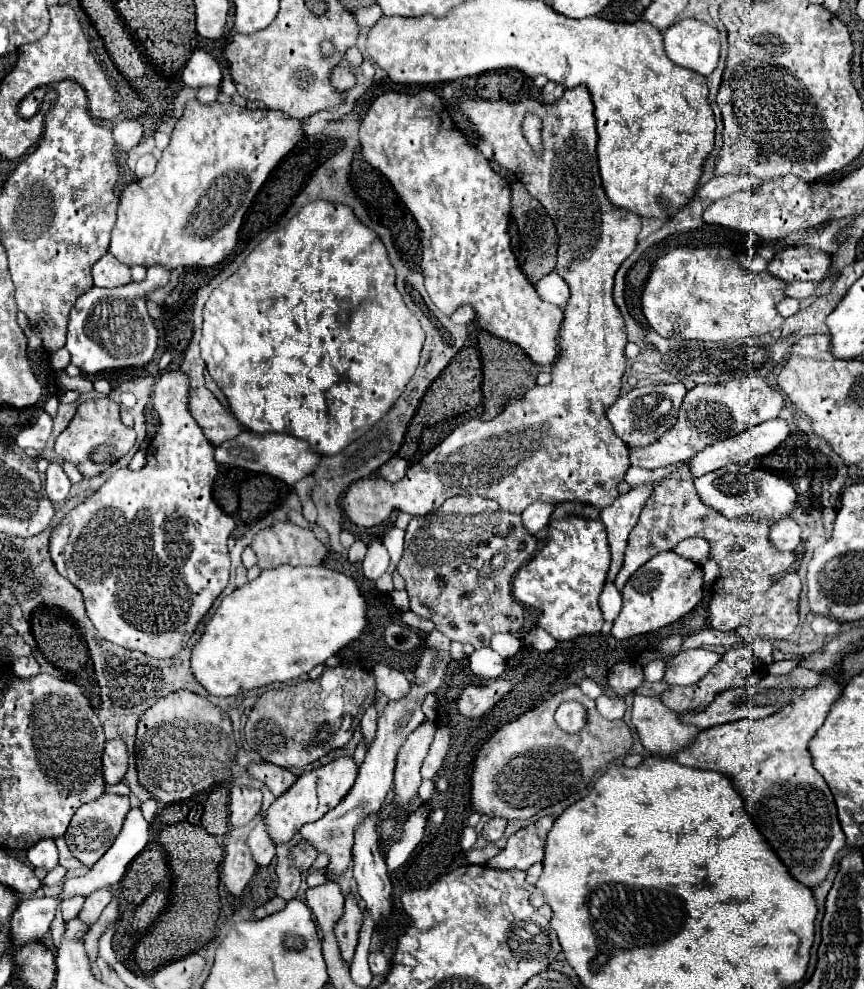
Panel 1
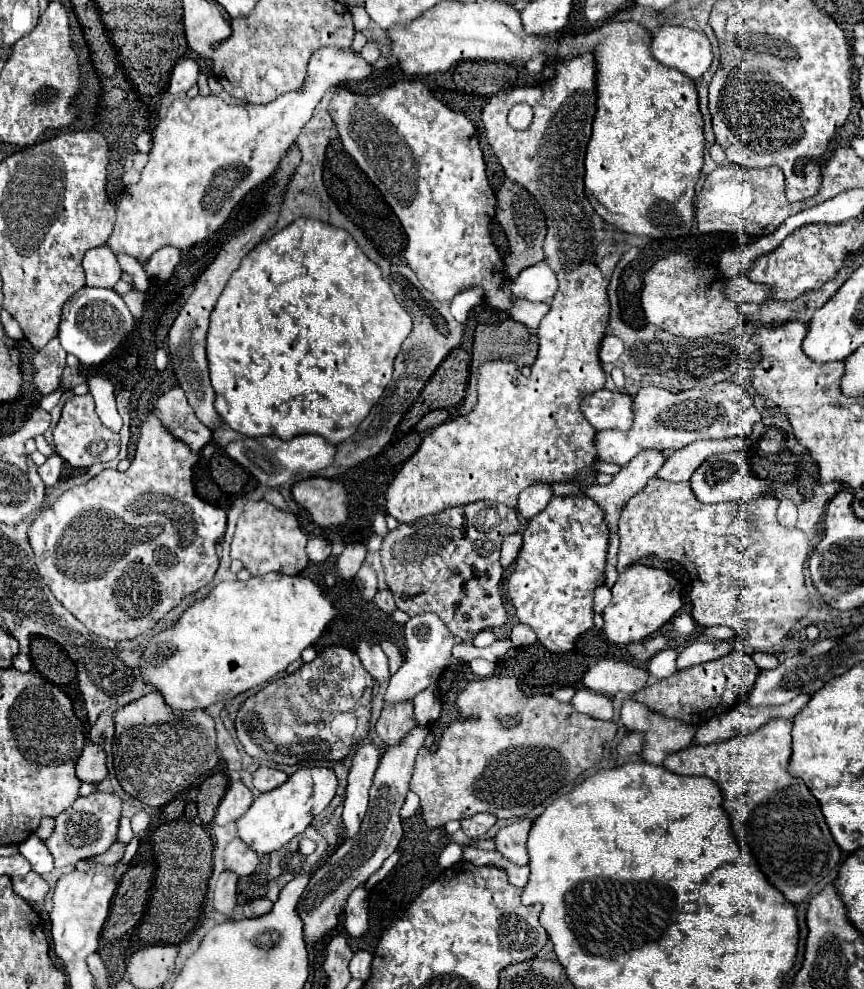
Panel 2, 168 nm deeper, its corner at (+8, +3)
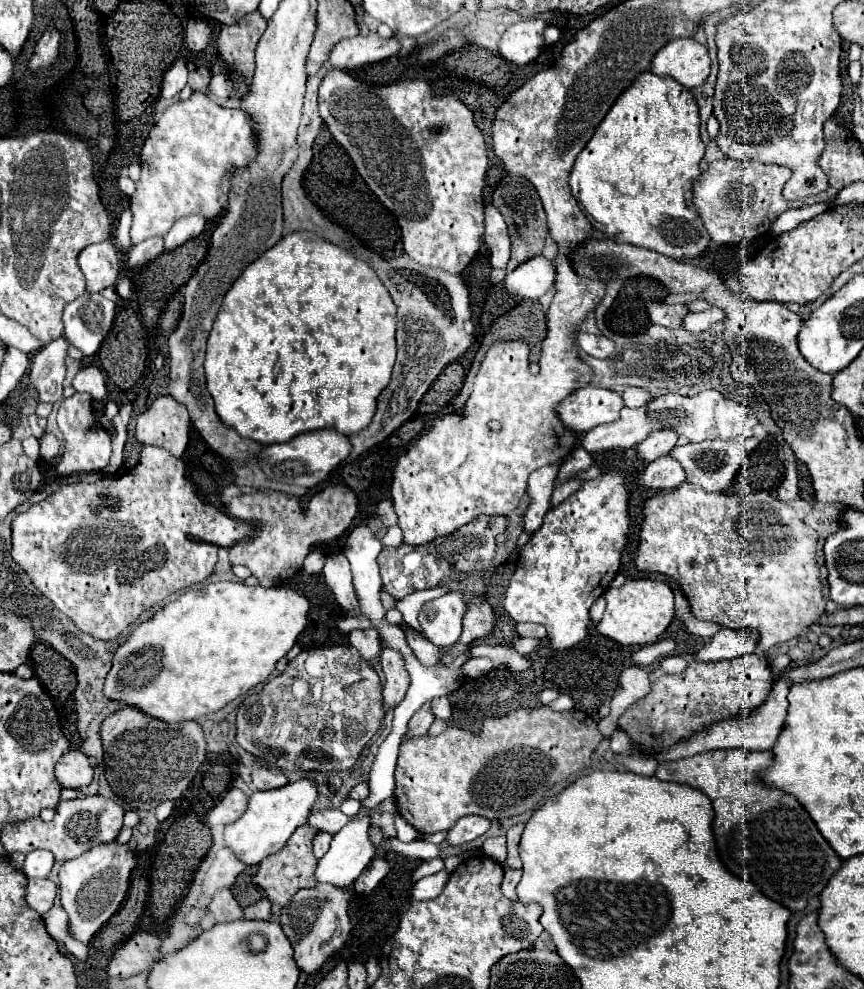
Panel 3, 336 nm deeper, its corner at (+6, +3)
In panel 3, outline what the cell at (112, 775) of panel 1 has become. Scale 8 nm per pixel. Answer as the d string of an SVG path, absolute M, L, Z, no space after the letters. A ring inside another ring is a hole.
M68 751L66 755L62 755L58 759L58 763L54 767L54 775L56 775L56 781L60 783L60 787L80 789L80 787L90 785L94 767L84 753Z

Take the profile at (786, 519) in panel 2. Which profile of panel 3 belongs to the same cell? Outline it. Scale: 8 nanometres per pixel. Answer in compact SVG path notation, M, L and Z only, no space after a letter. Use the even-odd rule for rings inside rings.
M784 461L784 479L783 482L777 488L778 497L782 499L782 501L790 501L792 497L796 497L798 495L799 490L799 478L796 473L795 465L790 462Z

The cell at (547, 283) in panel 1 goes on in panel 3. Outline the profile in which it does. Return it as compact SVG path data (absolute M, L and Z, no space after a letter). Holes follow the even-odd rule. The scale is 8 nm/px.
M536 255L506 277L506 289L518 299L540 299L554 283L556 271L548 259Z

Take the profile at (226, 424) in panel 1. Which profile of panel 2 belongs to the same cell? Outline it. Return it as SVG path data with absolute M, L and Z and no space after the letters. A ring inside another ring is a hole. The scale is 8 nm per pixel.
M176 385L158 397L154 411L164 423L168 423L170 433L188 443L194 451L200 451L212 441L212 429L202 425L202 421L194 415L194 409L188 405L182 387Z

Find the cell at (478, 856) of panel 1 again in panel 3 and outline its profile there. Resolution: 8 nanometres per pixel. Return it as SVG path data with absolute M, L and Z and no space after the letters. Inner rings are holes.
M492 837L492 839L486 839L484 845L482 845L484 853L492 859L496 859L498 863L502 863L506 859L506 839L504 837Z

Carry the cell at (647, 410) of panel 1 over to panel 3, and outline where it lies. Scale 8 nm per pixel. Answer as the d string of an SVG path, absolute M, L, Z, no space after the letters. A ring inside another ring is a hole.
M580 387L562 399L554 411L560 421L578 433L590 431L596 425L612 423L618 419L622 409L622 399L618 393L602 387Z

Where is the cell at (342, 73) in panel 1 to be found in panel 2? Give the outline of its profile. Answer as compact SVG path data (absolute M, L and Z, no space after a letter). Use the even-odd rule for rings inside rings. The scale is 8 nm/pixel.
M324 47L316 51L308 65L310 71L306 83L298 91L286 93L270 105L226 105L224 101L218 101L216 95L174 99L168 109L168 115L154 127L154 147L150 151L146 167L142 169L140 181L136 185L126 187L126 193L123 193L116 203L116 223L106 245L114 251L132 255L140 263L144 263L146 259L150 259L152 253L166 245L174 245L180 251L188 251L194 245L210 239L226 223L236 203L256 189L262 181L274 175L282 157L296 143L302 127L312 119L312 113L322 101L322 97L340 83L360 81L372 73L372 67L358 53L354 53L352 49L338 47Z

